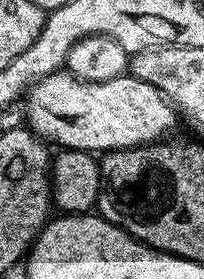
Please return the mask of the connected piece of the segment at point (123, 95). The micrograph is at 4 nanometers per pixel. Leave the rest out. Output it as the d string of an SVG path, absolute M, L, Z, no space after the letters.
M67 70L53 72L29 89L23 107L27 127L36 136L50 145L61 144L62 149L92 154L164 141L179 124L177 109L164 94L132 74L116 76L107 82L87 82Z

